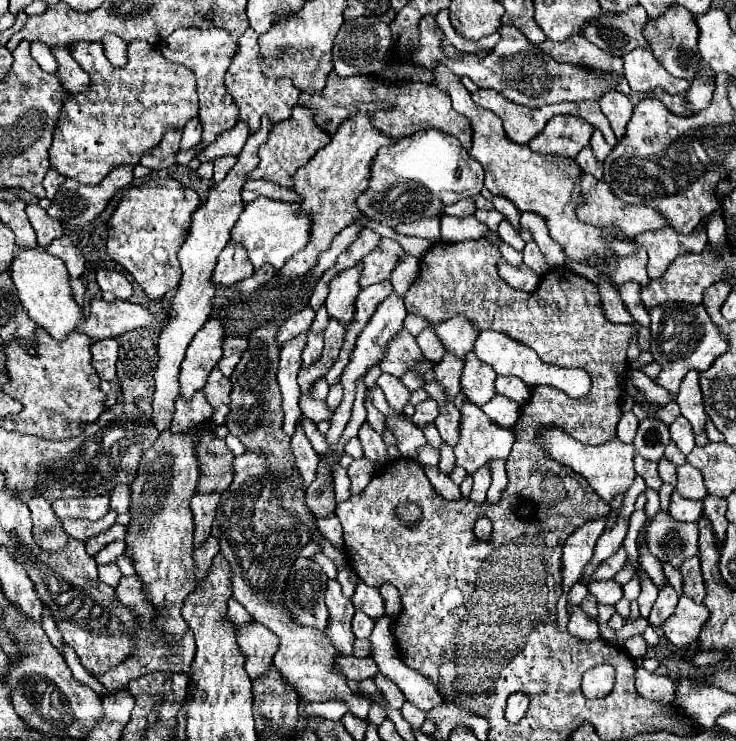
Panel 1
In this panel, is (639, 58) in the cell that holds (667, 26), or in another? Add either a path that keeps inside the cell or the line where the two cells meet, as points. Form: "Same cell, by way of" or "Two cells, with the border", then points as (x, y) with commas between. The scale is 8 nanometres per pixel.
Two cells, with the border (648, 47), (653, 51), (655, 58), (658, 58), (658, 61), (665, 67), (667, 72), (670, 72), (677, 78), (688, 80), (690, 83)

